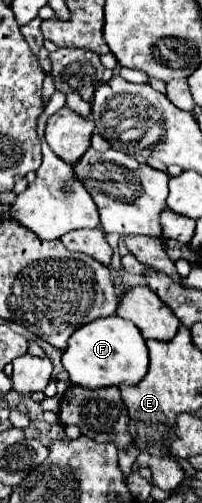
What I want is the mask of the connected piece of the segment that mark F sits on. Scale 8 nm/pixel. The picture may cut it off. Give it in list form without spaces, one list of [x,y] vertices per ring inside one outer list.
[[[117,314],[93,320],[79,328],[67,344],[67,350],[61,358],[69,380],[75,386],[83,388],[105,388],[105,386],[119,386],[119,384],[135,384],[143,380],[149,366],[149,352],[145,346],[143,336],[139,334],[137,326],[129,320],[119,318]]]

